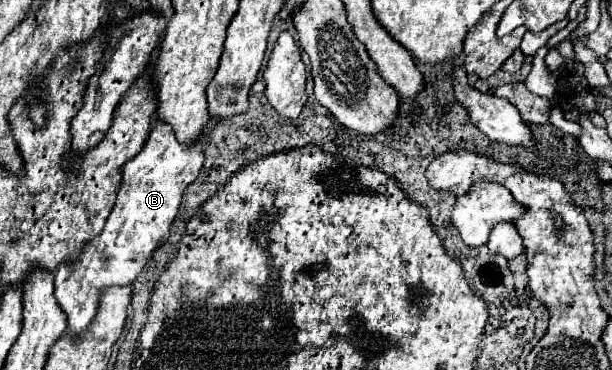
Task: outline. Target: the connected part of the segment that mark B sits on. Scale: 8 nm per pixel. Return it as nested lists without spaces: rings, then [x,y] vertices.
[[[158,120],[140,154],[120,168],[122,186],[102,234],[84,244],[76,262],[62,264],[54,272],[54,296],[68,316],[68,330],[72,334],[82,334],[96,316],[102,288],[132,284],[152,252],[168,238],[168,228],[178,214],[182,192],[198,178],[204,164],[204,148],[208,146],[210,130],[212,120],[204,124],[196,142],[182,144],[176,140],[172,126]]]

